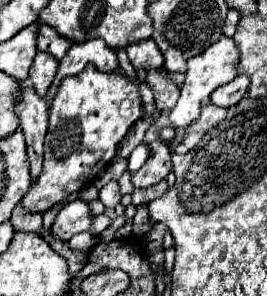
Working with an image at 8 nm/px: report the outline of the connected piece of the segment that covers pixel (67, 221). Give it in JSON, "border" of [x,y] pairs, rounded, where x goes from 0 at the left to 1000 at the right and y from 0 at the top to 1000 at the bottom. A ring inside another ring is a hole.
{"border":[[[288,672],[288,679],[251,686],[251,693],[221,713],[206,753],[191,760],[191,787],[199,787],[199,801],[213,801],[213,807],[258,814],[281,787],[333,780],[341,747],[348,747],[348,726],[341,726],[333,686]]]}

